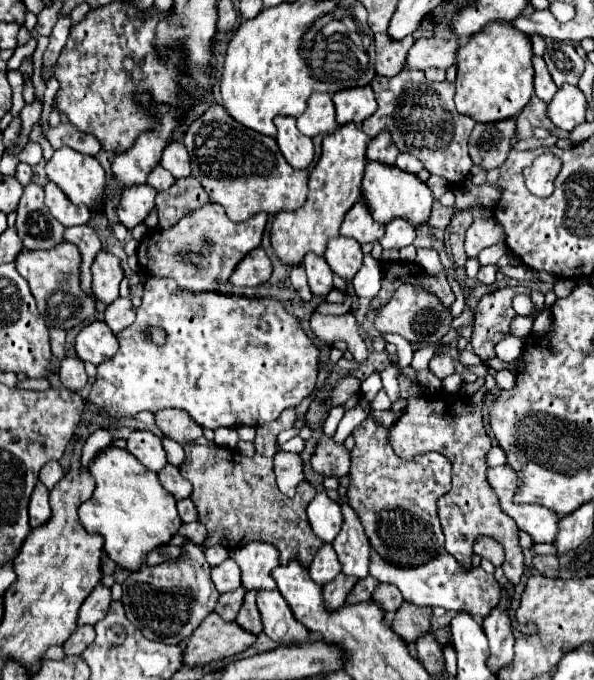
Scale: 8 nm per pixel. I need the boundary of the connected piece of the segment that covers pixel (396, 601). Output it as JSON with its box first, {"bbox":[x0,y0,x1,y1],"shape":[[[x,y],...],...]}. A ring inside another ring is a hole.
{"bbox":[373,584,403,612],"shape":[[[379,584],[375,594],[373,594],[373,600],[375,602],[381,602],[381,606],[387,610],[387,612],[397,612],[399,606],[403,604],[403,598],[401,598],[401,592],[397,590],[397,586],[393,584]]]}

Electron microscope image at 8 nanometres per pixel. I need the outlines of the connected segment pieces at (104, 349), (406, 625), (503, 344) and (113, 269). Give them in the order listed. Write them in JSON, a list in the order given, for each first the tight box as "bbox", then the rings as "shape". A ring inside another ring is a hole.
[{"bbox":[75,322,119,366],"shape":[[[93,322],[77,334],[75,350],[83,362],[91,362],[99,366],[101,362],[117,354],[119,342],[117,342],[117,336],[111,332],[111,328],[105,322]]]},{"bbox":[393,602,433,642],"shape":[[[405,602],[401,610],[395,614],[393,620],[393,630],[405,638],[405,642],[413,642],[419,634],[425,634],[431,628],[431,618],[433,618],[433,608],[429,606],[413,606]]]},{"bbox":[497,336,523,362],"shape":[[[509,336],[509,338],[503,338],[499,344],[497,344],[497,356],[503,360],[503,362],[511,362],[515,360],[523,350],[523,338],[515,338],[515,336]]]},{"bbox":[91,252,123,304],"shape":[[[99,252],[91,264],[91,274],[93,296],[105,304],[111,304],[119,296],[119,282],[123,278],[119,258],[109,252]]]}]

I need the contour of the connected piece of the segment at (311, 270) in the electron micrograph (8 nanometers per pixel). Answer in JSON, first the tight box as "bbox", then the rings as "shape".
{"bbox":[303,254,333,296],"shape":[[[307,254],[303,258],[303,266],[307,270],[307,280],[309,288],[317,296],[327,296],[327,292],[333,288],[333,272],[329,270],[329,264],[325,262],[323,256],[317,254]]]}

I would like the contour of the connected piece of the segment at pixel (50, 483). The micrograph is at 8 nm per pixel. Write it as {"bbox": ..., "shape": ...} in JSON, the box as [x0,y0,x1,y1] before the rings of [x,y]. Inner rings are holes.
{"bbox":[39,460,65,490],"shape":[[[51,460],[51,462],[47,462],[47,464],[41,468],[39,480],[41,480],[49,490],[53,490],[63,476],[65,476],[65,474],[63,474],[63,470],[61,470],[61,464],[59,464],[57,460]]]}

